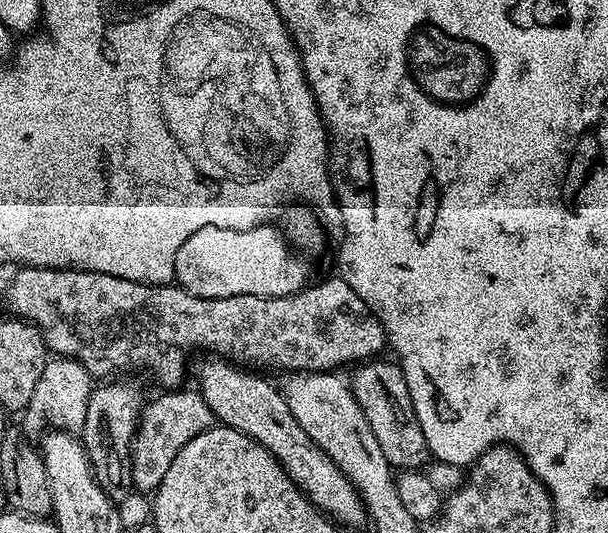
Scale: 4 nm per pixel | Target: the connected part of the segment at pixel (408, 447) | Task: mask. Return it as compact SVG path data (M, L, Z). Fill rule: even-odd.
M364 361L355 368L357 371L350 378L354 397L362 413L366 413L366 421L370 421L370 429L374 429L374 437L378 437L378 445L382 445L382 453L386 453L389 465L400 471L423 468L429 462L430 452L422 433L422 425L418 425L416 420L414 405L410 401L410 389L406 389L406 377L399 363L380 362Z

